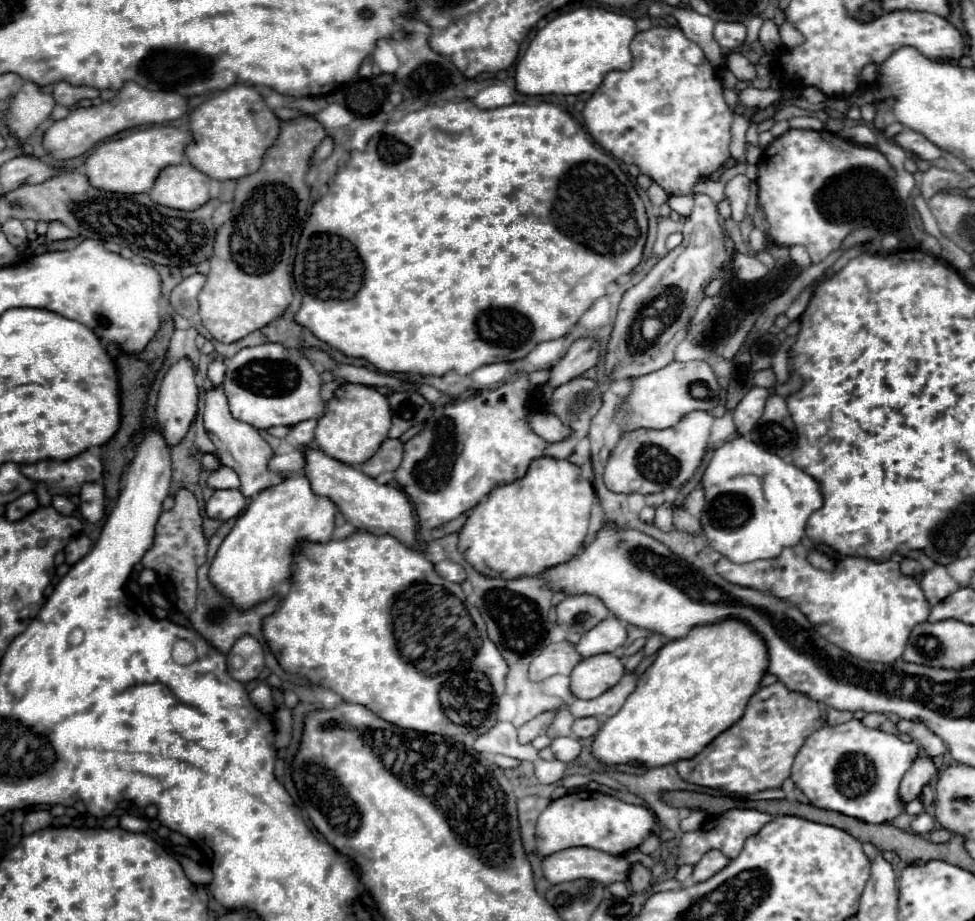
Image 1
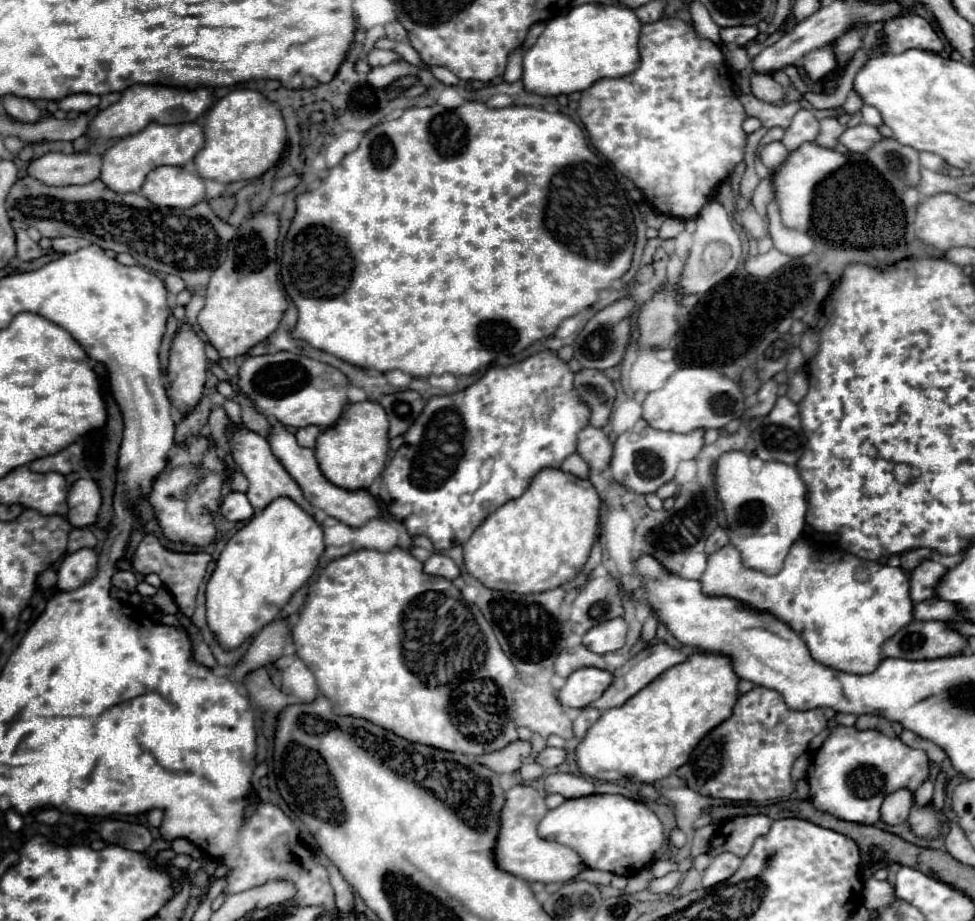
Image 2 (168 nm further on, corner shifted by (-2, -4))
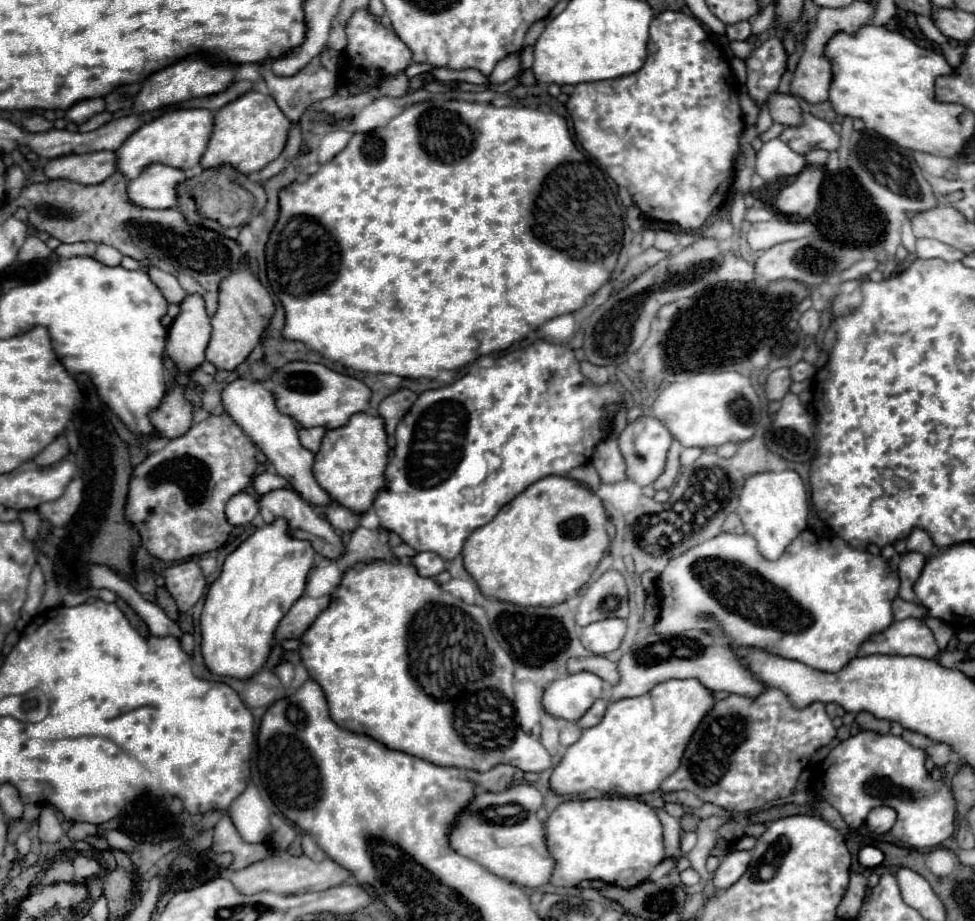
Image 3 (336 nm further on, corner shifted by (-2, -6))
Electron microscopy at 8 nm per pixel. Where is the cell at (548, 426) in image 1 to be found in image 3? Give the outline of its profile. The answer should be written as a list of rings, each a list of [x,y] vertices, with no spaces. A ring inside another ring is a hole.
[[[605,439],[597,445],[593,457],[591,457],[593,467],[597,469],[599,477],[603,483],[617,483],[617,481],[625,481],[627,479],[627,465],[625,459],[619,451],[619,445],[615,439]]]

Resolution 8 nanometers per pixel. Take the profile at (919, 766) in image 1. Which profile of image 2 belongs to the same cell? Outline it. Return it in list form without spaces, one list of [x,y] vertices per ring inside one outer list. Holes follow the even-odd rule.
[[[903,787],[893,791],[889,797],[885,797],[881,805],[881,821],[887,825],[899,825],[905,823],[913,807],[913,791]]]

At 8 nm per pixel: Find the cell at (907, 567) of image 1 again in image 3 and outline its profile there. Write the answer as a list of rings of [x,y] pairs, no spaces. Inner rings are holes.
[[[915,529],[907,539],[895,541],[893,547],[895,547],[897,553],[901,553],[901,551],[921,551],[923,555],[929,555],[931,549],[933,549],[933,541],[923,529]]]

